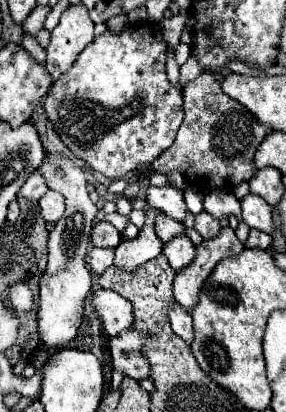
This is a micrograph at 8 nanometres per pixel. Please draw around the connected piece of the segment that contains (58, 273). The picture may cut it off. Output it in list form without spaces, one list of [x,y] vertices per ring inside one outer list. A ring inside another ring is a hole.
[[[48,151],[40,167],[36,169],[46,179],[46,185],[52,191],[58,191],[66,199],[66,211],[56,221],[48,239],[48,267],[40,279],[40,311],[38,311],[38,333],[40,341],[50,349],[60,349],[72,341],[82,325],[82,311],[86,305],[86,297],[90,295],[90,275],[86,267],[88,255],[88,237],[92,229],[92,221],[98,213],[96,203],[88,197],[86,175],[74,159]]]

